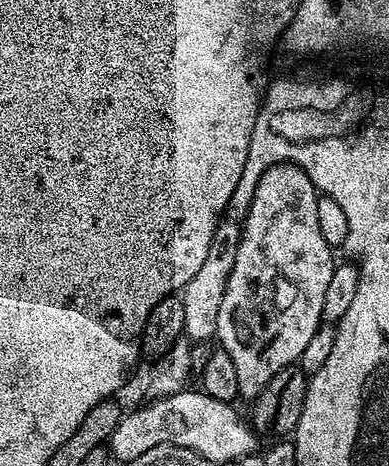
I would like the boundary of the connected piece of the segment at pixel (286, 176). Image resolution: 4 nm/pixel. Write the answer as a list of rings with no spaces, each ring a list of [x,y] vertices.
[[[270,164],[262,172],[253,191],[251,206],[241,226],[241,240],[235,254],[235,266],[227,278],[227,290],[223,290],[223,303],[219,306],[219,322],[216,339],[220,347],[231,354],[235,362],[235,375],[239,378],[237,395],[243,401],[252,402],[257,395],[279,374],[279,370],[296,365],[301,359],[311,334],[323,321],[323,298],[335,267],[334,249],[329,246],[319,230],[316,202],[317,187],[298,164]]]

